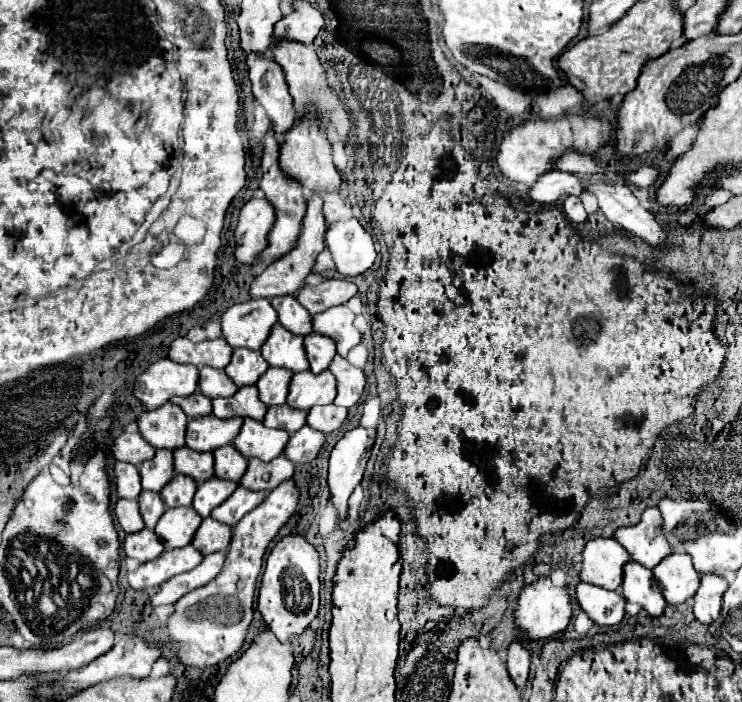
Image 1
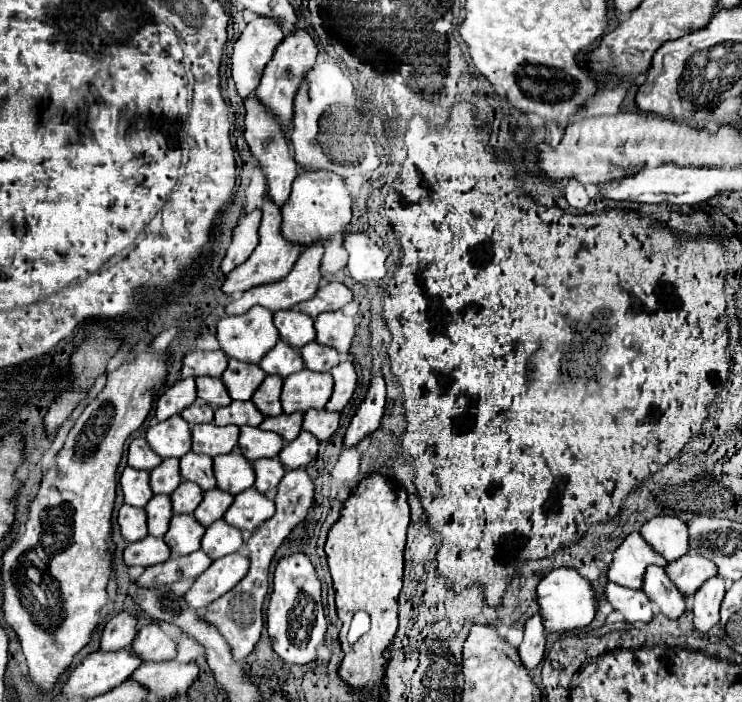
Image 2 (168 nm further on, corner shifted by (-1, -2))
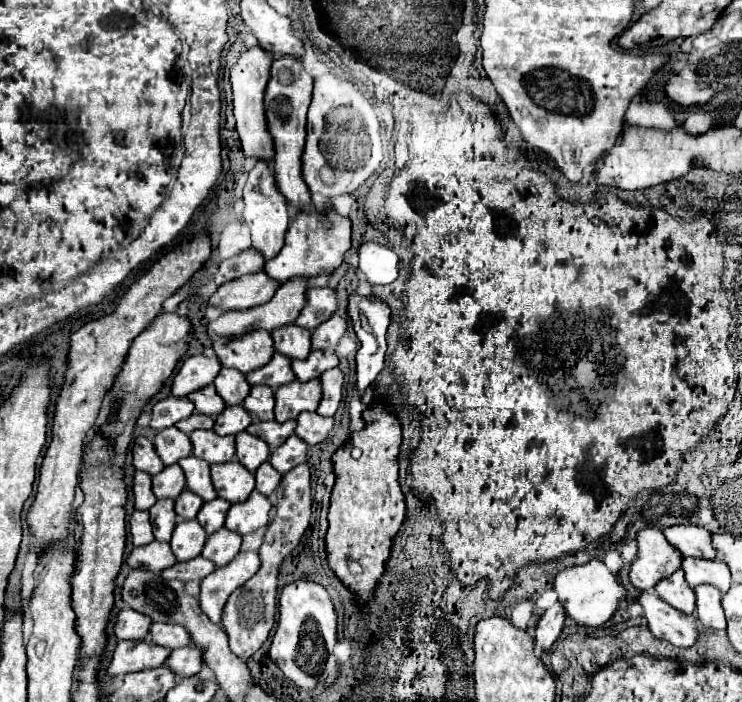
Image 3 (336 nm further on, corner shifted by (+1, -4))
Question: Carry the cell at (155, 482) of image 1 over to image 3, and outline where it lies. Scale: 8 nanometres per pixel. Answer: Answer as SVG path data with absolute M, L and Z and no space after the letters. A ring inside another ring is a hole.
M169 465L153 477L153 493L157 499L175 499L185 489L185 475L179 465Z

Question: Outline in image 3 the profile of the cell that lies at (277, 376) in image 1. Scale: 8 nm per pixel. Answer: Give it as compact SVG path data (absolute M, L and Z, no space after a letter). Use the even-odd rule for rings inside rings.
M255 385L255 387L251 387L251 393L245 399L243 407L261 421L273 421L275 419L275 415L273 415L275 393L271 389L267 389L267 385Z

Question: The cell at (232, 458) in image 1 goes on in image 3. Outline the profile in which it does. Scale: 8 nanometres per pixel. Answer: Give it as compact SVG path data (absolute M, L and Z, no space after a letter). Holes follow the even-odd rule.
M227 461L219 465L211 465L211 481L219 497L229 503L245 501L255 489L255 475L243 469L239 461Z

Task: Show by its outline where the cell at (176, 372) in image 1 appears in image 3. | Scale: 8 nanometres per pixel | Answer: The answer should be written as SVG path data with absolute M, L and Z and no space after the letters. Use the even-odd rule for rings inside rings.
M167 397L167 399L153 405L151 427L161 431L161 429L171 427L177 421L189 417L191 413L193 413L193 405L187 397Z

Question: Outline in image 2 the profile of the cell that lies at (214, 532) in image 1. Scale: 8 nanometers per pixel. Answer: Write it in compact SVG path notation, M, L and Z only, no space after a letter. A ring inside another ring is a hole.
M219 519L217 523L213 523L213 527L205 531L201 549L215 561L219 557L239 551L239 547L241 547L241 531Z

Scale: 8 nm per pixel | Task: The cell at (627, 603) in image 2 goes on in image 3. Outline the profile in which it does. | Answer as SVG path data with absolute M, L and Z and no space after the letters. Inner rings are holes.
M639 591L635 601L643 607L643 617L653 635L673 643L675 647L691 647L695 643L699 627L691 615L679 613L649 591Z

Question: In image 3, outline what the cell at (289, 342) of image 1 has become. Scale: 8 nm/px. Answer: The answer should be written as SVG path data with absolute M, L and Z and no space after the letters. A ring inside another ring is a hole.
M275 353L267 365L263 365L247 375L249 385L269 385L271 389L277 389L293 379L295 379L295 373L291 369L291 359L283 357L281 353Z

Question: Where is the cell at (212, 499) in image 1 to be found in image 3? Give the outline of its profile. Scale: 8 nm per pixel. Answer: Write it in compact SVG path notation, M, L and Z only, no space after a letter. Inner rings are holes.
M221 497L203 503L197 521L201 523L201 527L205 529L207 535L211 535L211 533L215 533L217 529L223 527L223 523L225 523L225 515L227 515L229 507L231 507L231 503L225 501L225 499L221 499Z

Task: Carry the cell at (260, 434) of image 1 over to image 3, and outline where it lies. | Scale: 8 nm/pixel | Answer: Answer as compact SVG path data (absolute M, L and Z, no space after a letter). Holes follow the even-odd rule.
M243 431L237 435L237 453L235 455L241 465L245 465L251 473L255 473L255 469L269 459L271 447L263 439Z

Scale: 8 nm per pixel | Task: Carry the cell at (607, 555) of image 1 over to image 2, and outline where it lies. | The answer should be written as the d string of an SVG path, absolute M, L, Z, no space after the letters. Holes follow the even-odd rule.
M633 531L631 535L627 535L623 545L613 553L613 563L607 571L607 577L617 585L641 589L643 575L649 565L665 567L667 561L661 553L653 551L653 547L641 537L639 531Z

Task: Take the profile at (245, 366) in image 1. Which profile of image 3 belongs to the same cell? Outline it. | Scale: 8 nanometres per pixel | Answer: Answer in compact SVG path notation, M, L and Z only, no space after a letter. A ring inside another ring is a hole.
M227 367L219 371L213 383L217 387L217 393L223 397L225 405L241 405L251 389L243 373L239 373L237 369L227 369Z

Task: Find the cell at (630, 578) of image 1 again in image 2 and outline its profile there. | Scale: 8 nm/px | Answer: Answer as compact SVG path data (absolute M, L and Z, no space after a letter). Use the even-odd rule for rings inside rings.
M653 565L647 569L643 591L669 619L679 619L687 611L687 597L677 589L677 585L661 567Z

